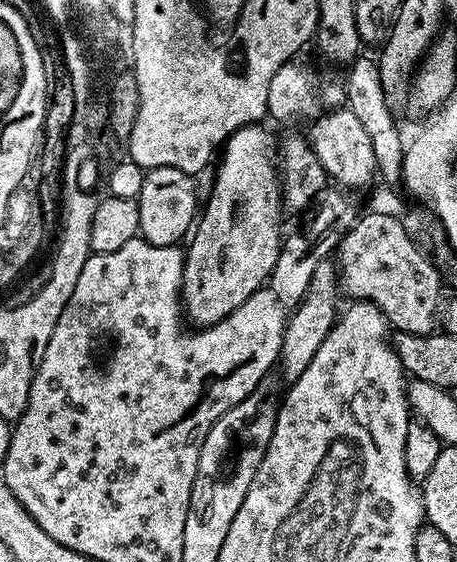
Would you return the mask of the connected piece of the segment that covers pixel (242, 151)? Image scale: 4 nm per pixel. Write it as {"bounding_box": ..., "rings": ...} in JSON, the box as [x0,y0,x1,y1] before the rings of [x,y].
{"bounding_box":[180,123,282,327],"rings":[[[260,123],[247,125],[224,142],[208,206],[203,206],[192,242],[186,245],[180,299],[187,320],[189,317],[196,324],[193,326],[207,327],[229,317],[267,282],[278,263],[282,185],[271,157],[272,137],[264,127]]]}

